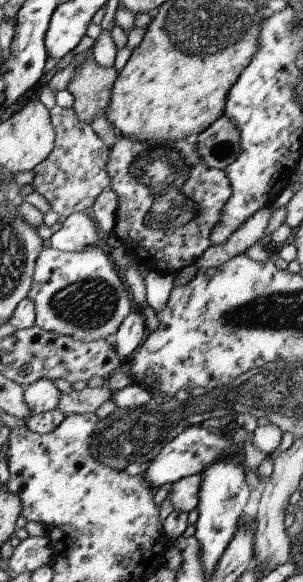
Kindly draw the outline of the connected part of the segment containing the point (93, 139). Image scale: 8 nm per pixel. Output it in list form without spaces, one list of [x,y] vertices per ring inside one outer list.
[[[55,106],[51,109],[58,139],[55,149],[33,169],[35,189],[50,203],[51,210],[65,219],[73,213],[89,211],[102,191],[111,184],[107,171],[110,149],[93,132],[86,121],[81,121],[73,108]]]

